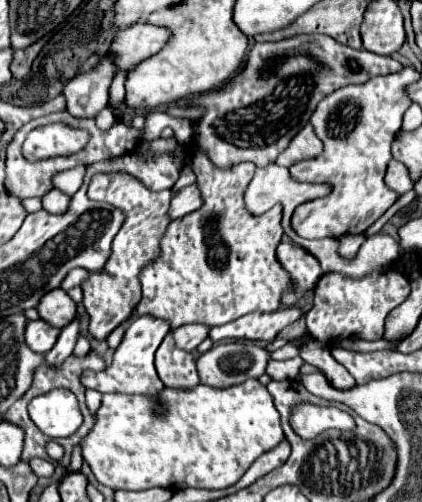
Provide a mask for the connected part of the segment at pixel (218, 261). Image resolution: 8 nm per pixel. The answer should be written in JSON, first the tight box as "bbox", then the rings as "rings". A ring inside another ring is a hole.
{"bbox":[137,150,291,330],"rings":[[[203,150],[191,156],[203,206],[167,228],[161,242],[161,258],[141,274],[143,298],[137,314],[151,314],[171,324],[171,330],[185,324],[221,326],[251,312],[275,312],[281,308],[281,294],[291,288],[287,270],[277,260],[277,246],[283,236],[281,214],[249,214],[243,202],[255,164],[239,162],[231,168],[207,166]]]}

